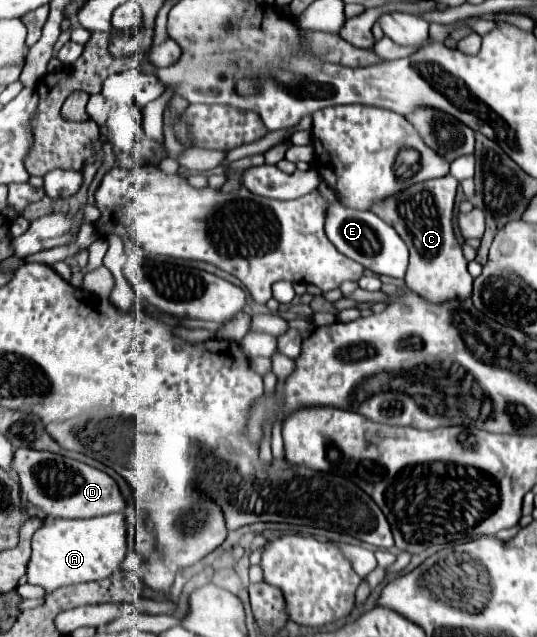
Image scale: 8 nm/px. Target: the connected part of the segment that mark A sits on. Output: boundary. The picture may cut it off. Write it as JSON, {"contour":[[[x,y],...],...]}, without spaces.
{"contour":[[[112,513],[92,519],[56,519],[42,525],[34,537],[32,537],[32,557],[28,561],[28,583],[42,585],[46,593],[54,591],[62,585],[74,585],[74,583],[88,583],[88,581],[100,581],[110,577],[114,571],[120,571],[120,563],[128,555],[128,541],[126,541],[126,515],[124,513]]]}

